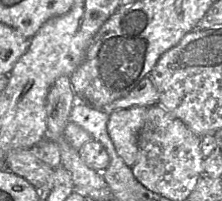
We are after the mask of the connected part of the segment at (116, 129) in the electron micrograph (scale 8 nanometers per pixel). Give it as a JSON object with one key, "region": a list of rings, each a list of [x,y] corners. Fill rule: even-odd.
{"region":[[[147,107],[116,110],[109,115],[107,131],[117,154],[130,169],[137,159],[138,134],[143,127]]]}

